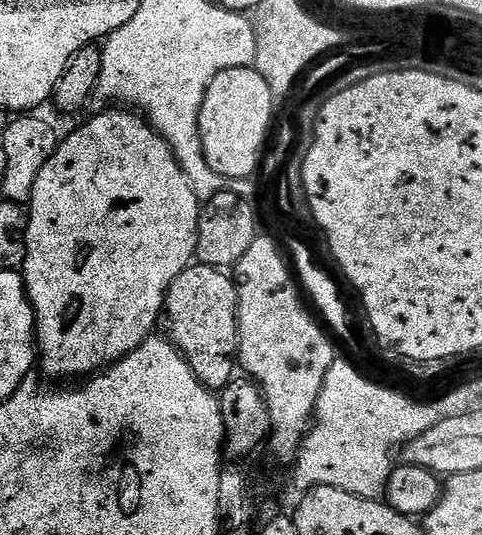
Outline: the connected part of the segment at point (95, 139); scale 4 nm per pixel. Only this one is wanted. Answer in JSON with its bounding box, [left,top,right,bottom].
[22,107,202,377]

